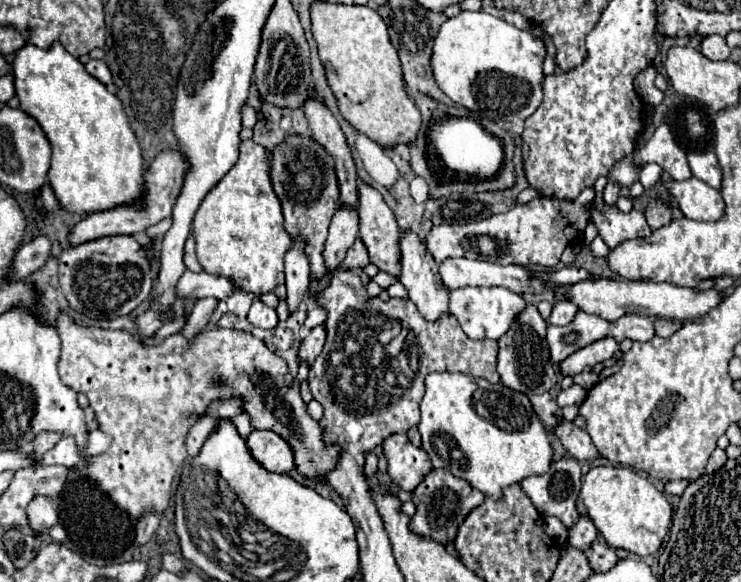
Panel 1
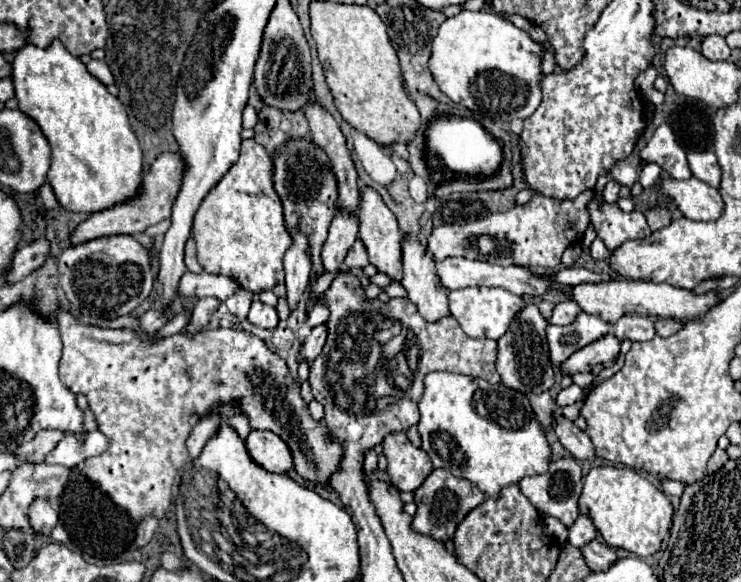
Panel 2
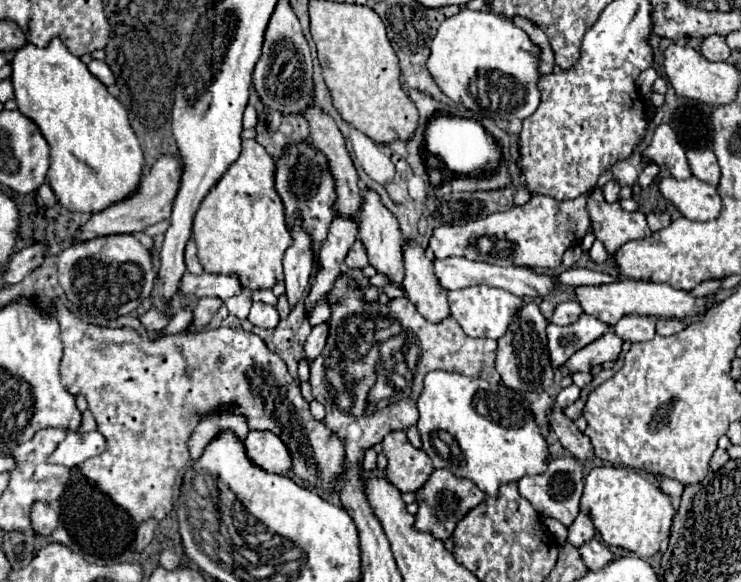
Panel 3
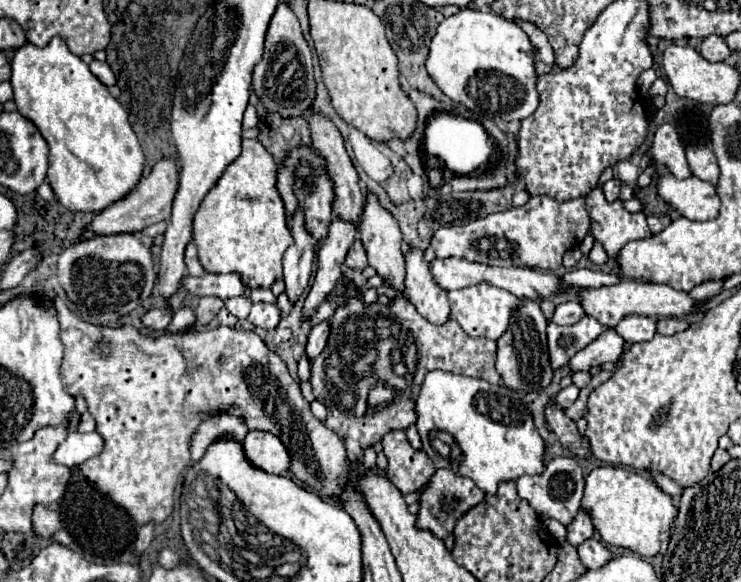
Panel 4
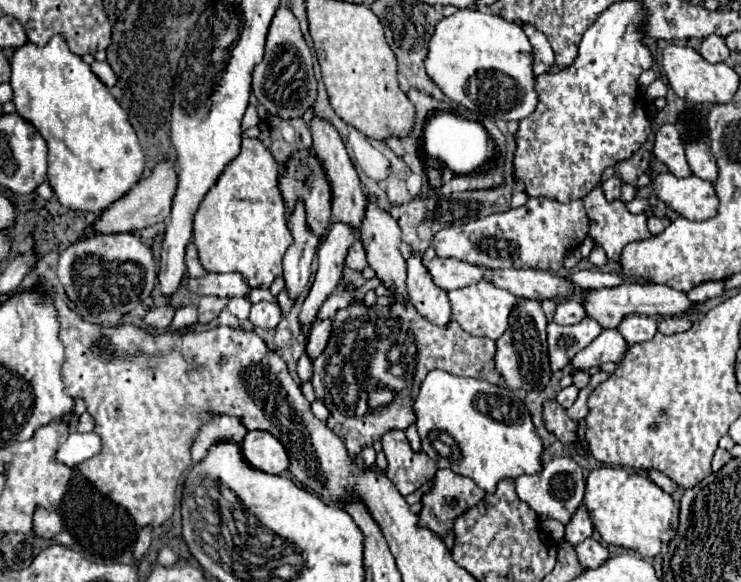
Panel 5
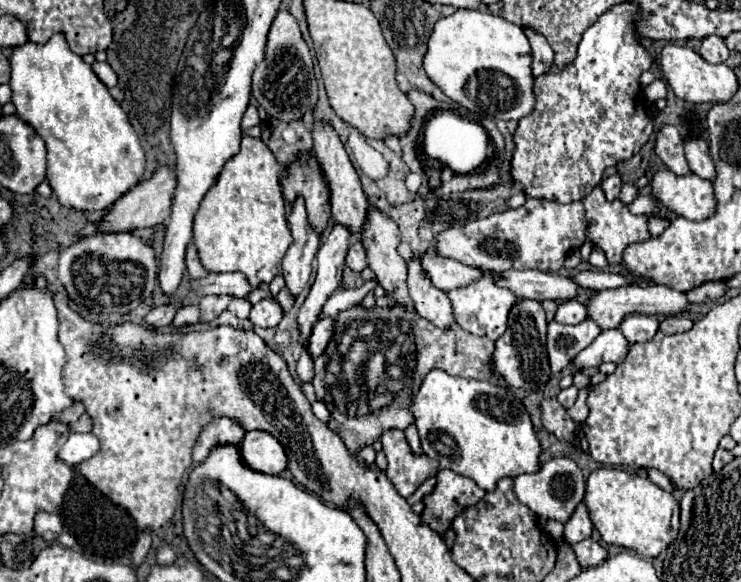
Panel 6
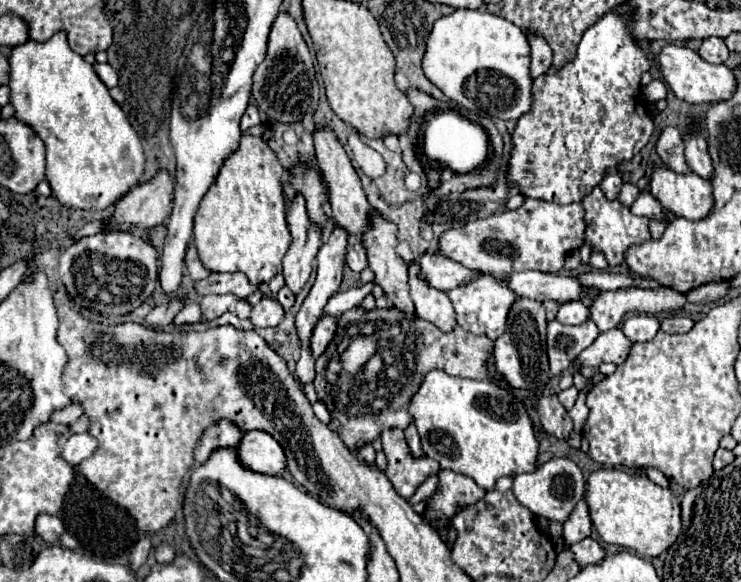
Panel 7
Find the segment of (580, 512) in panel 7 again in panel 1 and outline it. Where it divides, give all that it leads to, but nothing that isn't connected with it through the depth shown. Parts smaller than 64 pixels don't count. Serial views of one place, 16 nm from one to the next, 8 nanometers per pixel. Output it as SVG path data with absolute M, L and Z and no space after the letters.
M580 516L578 522L568 530L568 542L578 548L584 550L588 548L588 544L592 544L592 540L596 540L596 526L592 524L592 520L588 516Z

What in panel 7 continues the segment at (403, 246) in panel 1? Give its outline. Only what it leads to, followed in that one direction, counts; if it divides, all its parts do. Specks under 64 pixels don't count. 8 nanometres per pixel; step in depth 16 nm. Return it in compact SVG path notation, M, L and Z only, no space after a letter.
M410 266L408 274L410 274L410 280L408 280L410 296L414 300L418 318L428 320L442 332L452 332L456 326L456 314L454 314L452 302L448 300L446 292L428 288L428 284L424 284L424 280L418 278L416 266Z

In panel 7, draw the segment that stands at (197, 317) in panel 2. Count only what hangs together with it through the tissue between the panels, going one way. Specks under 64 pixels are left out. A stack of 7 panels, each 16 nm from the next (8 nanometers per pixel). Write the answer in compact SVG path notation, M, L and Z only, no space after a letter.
M206 294L206 296L202 296L200 306L202 306L204 320L214 320L214 318L222 316L224 312L230 310L230 306L236 300L242 300L242 298L238 298L236 294Z

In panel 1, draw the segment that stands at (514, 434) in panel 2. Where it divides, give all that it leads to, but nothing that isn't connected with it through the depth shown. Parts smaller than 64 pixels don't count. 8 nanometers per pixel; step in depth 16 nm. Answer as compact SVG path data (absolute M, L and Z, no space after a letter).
M432 372L426 376L426 392L420 400L422 448L428 452L434 468L446 468L454 476L468 480L486 496L498 500L502 488L518 484L532 474L544 474L552 462L552 446L548 432L540 424L528 398L522 392L510 390L504 384L490 384L482 378L452 372Z

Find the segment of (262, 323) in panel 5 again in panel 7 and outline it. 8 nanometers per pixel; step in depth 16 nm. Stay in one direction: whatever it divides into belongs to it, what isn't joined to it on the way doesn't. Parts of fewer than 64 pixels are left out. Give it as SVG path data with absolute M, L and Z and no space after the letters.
M262 298L250 314L250 320L256 328L274 328L282 322L284 318L284 308L280 306L280 302L276 298Z

